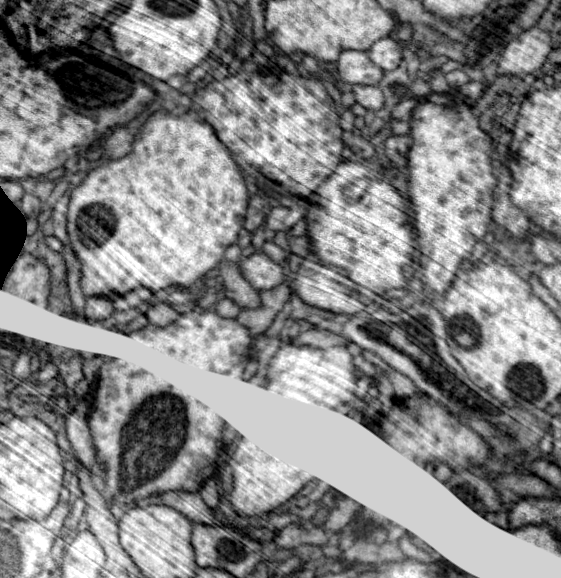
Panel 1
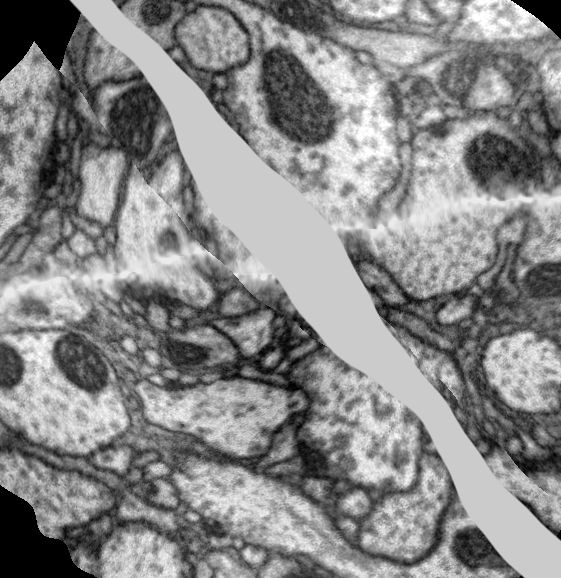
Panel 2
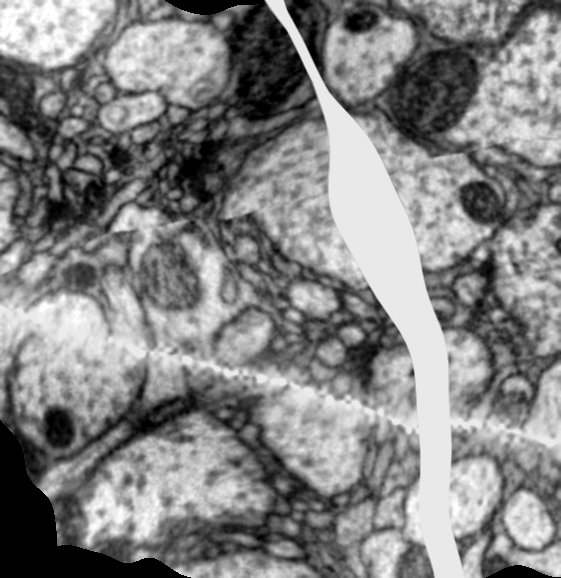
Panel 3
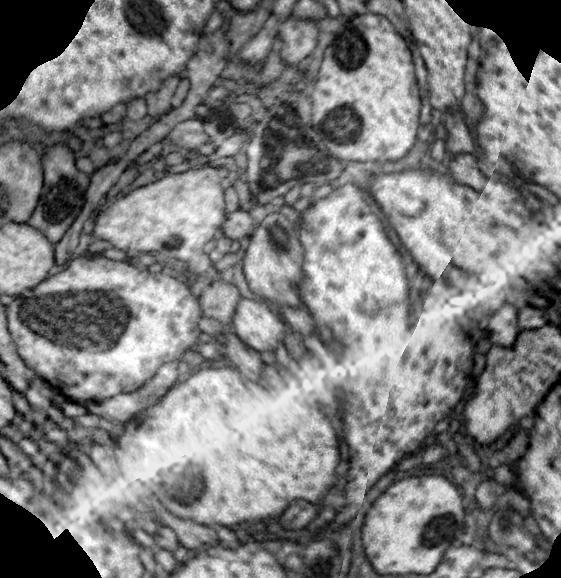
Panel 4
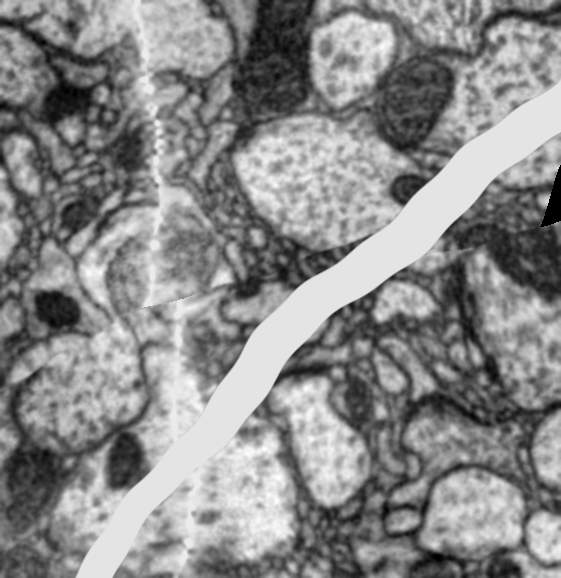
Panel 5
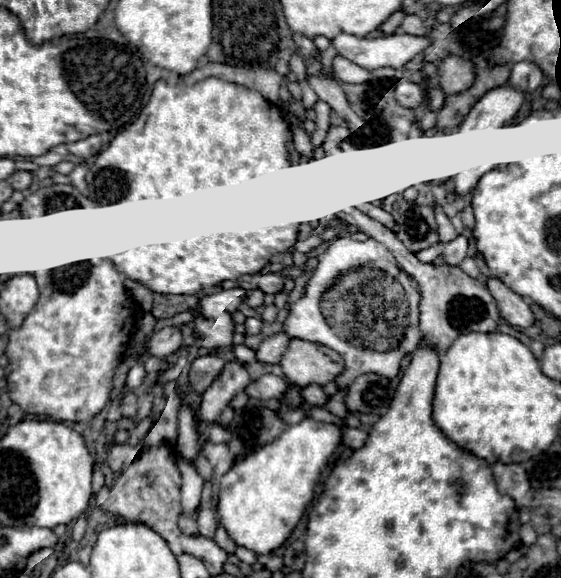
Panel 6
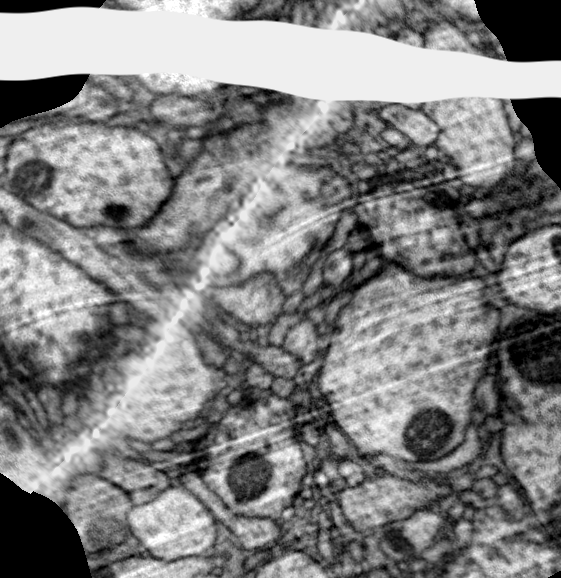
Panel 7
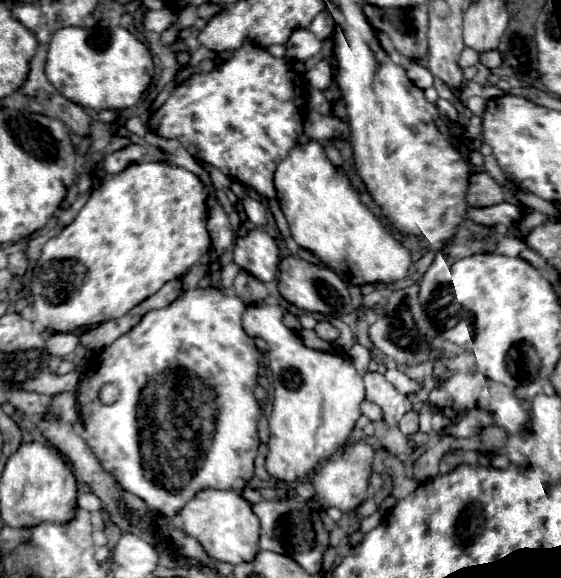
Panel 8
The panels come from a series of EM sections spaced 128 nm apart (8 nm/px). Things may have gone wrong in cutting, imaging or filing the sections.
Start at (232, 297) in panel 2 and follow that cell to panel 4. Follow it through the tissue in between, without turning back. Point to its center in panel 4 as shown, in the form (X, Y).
(217, 301)

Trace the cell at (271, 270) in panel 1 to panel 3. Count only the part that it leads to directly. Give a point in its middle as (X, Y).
(314, 300)

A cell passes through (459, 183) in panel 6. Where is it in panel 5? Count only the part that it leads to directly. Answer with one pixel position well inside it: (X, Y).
(19, 151)

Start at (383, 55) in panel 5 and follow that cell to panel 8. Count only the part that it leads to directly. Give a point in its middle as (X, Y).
(104, 67)

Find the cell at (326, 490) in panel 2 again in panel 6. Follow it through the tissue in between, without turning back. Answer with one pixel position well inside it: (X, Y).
(342, 69)

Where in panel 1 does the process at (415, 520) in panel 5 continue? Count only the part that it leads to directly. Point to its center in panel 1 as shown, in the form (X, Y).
(219, 548)

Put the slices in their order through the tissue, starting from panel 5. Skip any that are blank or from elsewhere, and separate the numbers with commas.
5, 6, 3, 7, 1, 4, 8, 2

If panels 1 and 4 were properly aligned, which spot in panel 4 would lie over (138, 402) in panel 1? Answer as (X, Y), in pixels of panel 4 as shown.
(95, 346)

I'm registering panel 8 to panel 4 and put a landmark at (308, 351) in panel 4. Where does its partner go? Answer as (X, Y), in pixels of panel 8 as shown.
(263, 225)

